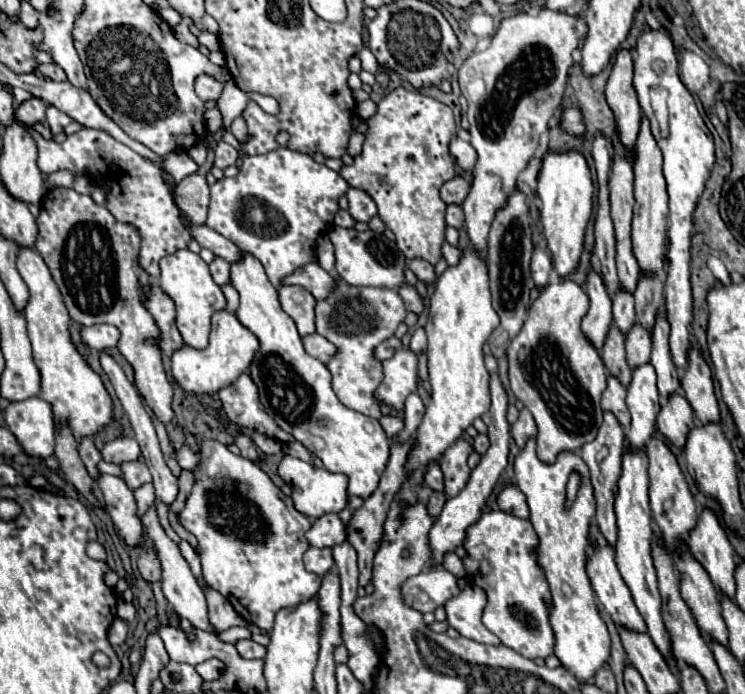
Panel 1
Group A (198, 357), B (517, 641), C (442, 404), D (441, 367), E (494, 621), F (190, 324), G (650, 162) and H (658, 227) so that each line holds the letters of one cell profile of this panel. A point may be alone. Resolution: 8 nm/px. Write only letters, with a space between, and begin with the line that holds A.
A
B E
C D
F
G H

